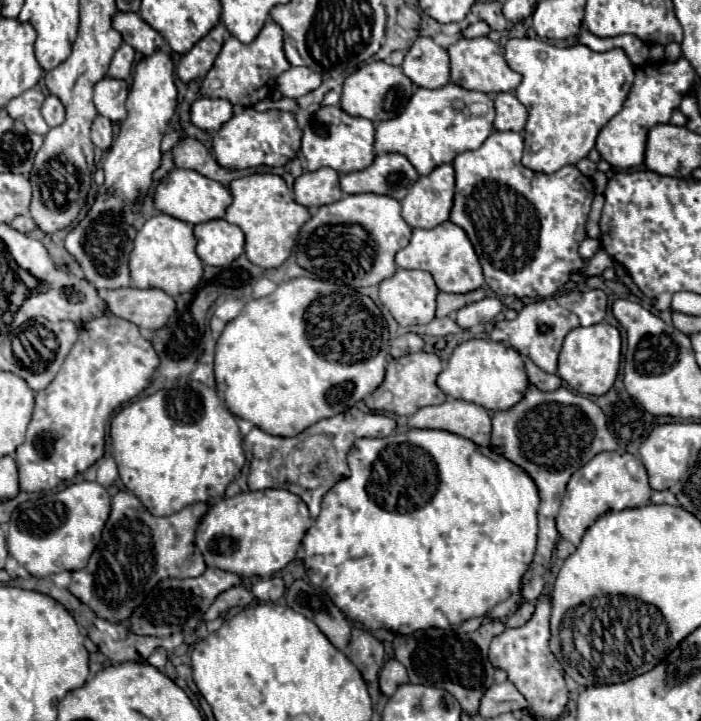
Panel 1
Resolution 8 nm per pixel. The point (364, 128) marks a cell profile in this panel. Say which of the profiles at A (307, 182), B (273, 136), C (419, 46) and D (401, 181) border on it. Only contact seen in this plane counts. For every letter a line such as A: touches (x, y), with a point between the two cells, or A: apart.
A: touches (321, 168)
B: touches (300, 143)
C: apart
D: touches (363, 168)

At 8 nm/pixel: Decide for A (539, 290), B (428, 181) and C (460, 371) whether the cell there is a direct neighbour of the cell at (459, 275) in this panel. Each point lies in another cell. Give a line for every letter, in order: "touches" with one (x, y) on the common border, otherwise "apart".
A: touches (472, 248)
B: touches (430, 228)
C: apart

